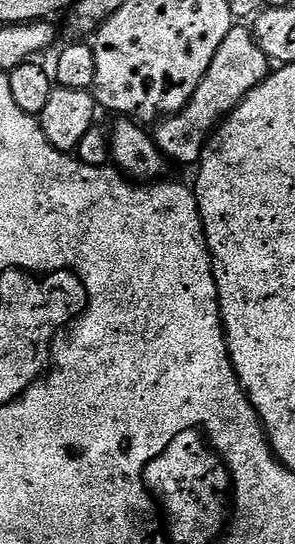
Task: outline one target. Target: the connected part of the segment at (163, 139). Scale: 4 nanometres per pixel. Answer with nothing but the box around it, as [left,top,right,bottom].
[153,26,272,165]

